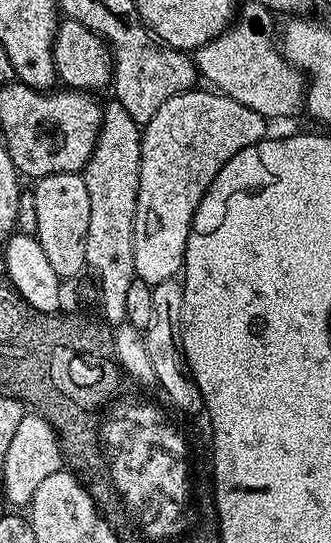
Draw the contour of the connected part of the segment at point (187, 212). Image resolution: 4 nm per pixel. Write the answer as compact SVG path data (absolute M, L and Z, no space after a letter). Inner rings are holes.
M219 90L183 92L158 106L158 114L143 125L141 138L141 172L138 178L137 212L133 228L135 279L145 280L153 286L179 277L184 267L184 251L188 235L192 232L192 219L200 200L214 182L218 170L246 146L254 146L265 139L266 119L249 106L236 102Z

